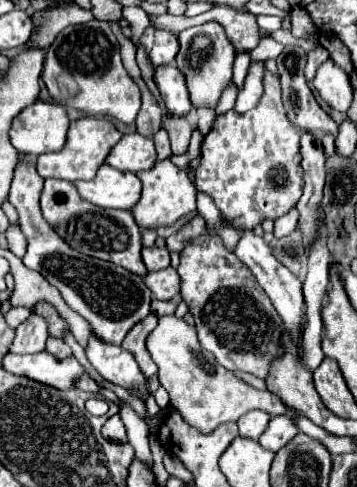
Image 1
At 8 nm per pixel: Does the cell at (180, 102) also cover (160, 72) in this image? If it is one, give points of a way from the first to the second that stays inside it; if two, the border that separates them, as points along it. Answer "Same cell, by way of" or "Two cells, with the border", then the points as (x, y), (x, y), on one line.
Same cell, by way of (178, 103)

